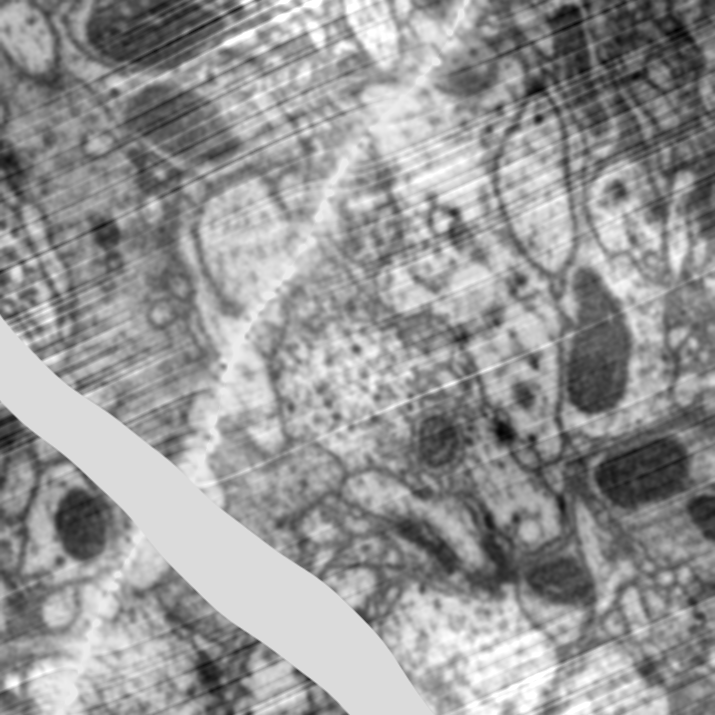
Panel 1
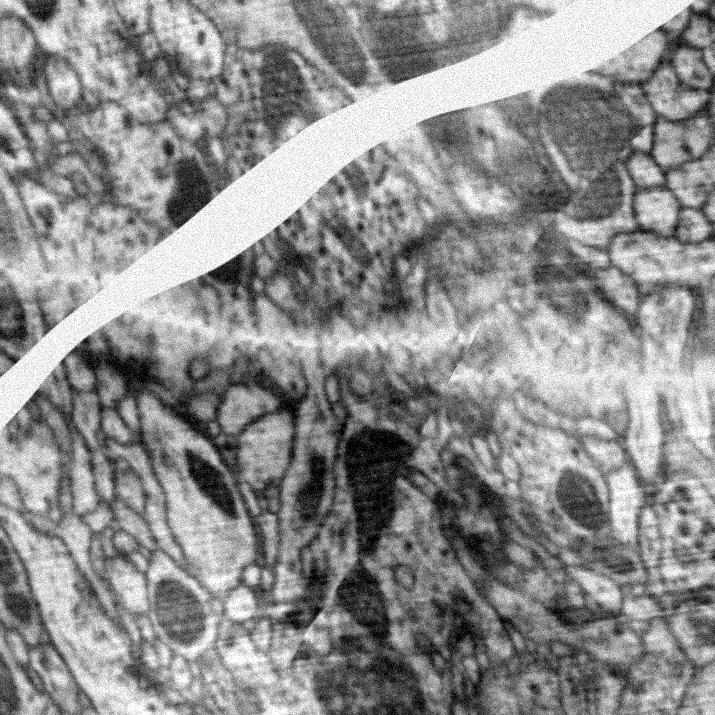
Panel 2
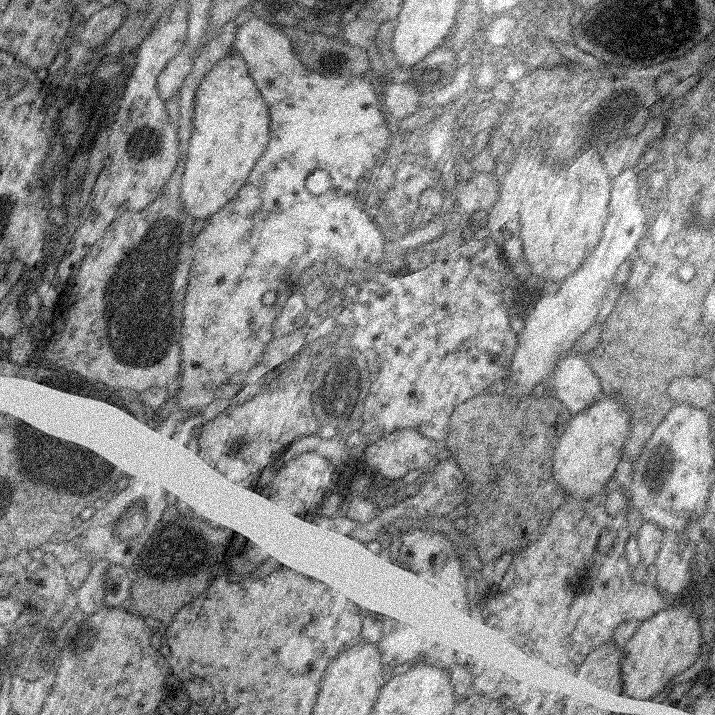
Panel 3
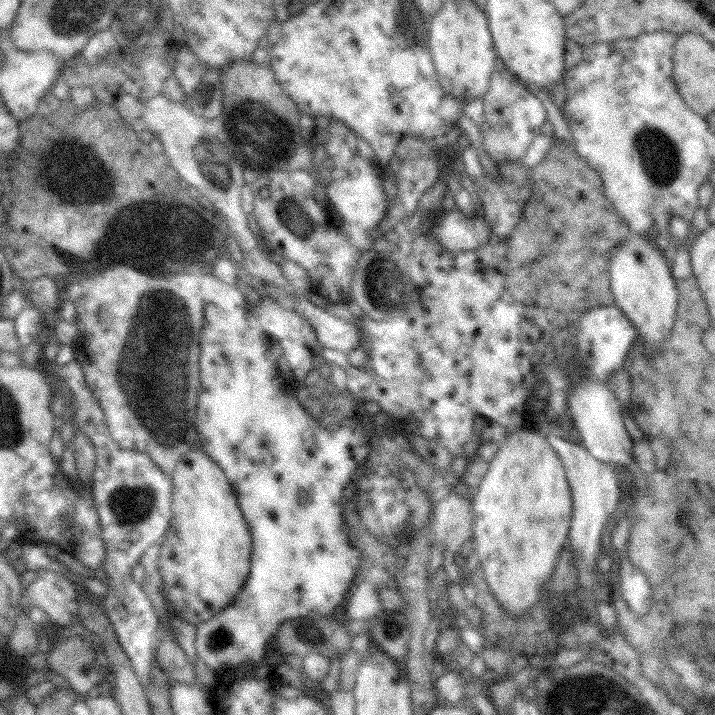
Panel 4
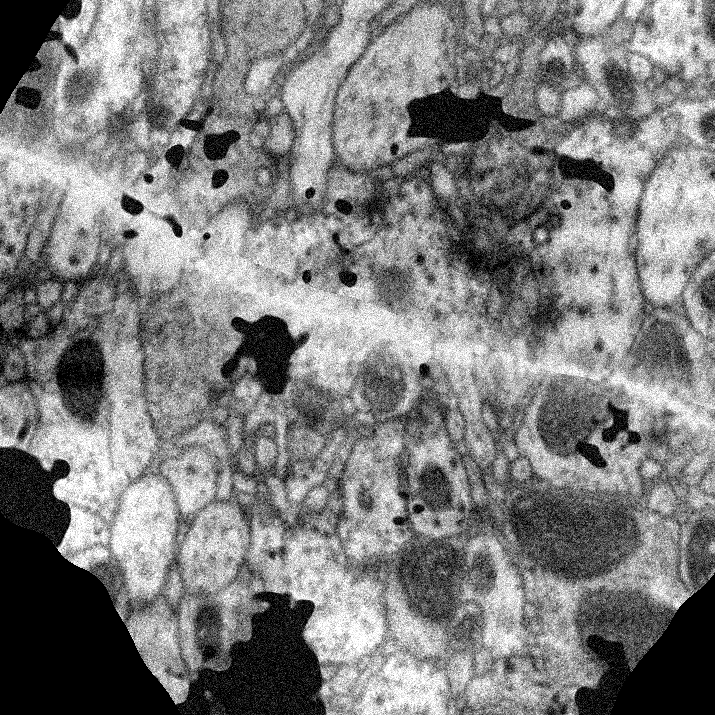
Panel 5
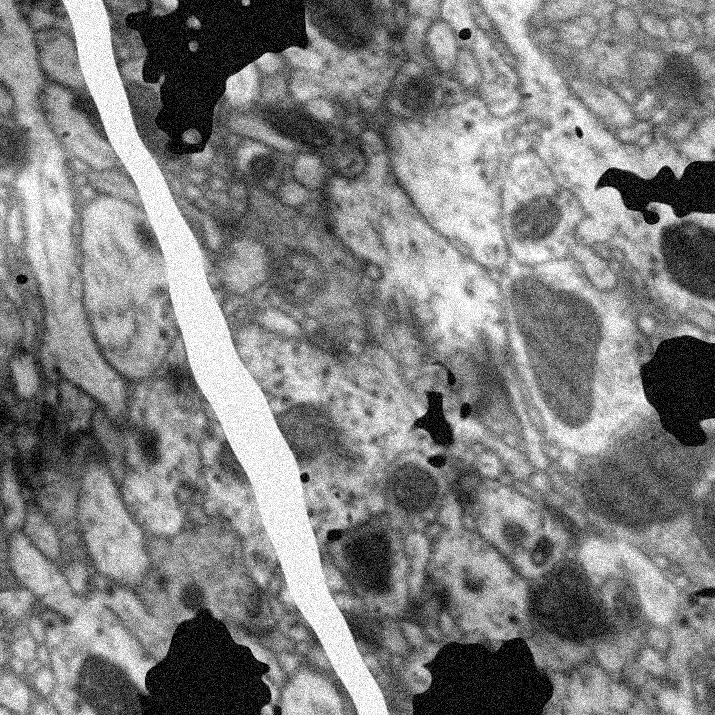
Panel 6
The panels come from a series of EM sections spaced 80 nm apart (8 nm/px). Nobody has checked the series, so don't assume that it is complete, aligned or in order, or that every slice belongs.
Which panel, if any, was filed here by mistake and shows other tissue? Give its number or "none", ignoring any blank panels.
2

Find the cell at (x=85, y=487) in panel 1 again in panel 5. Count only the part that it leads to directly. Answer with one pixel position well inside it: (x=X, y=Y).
(x=72, y=246)

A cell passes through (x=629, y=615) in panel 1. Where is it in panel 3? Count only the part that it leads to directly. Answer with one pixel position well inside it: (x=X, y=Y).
(x=90, y=597)

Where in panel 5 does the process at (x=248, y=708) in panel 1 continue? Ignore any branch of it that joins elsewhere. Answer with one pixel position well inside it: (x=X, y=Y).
(x=191, y=477)

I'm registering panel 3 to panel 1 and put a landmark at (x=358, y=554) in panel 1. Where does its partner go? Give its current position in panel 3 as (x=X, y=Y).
(x=415, y=514)

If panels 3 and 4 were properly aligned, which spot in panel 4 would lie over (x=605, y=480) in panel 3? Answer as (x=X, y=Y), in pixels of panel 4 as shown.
(x=662, y=244)

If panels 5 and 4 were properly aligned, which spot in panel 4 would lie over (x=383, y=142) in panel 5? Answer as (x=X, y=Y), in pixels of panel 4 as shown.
(x=509, y=480)

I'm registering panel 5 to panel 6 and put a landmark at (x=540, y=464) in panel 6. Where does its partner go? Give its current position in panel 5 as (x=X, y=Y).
(x=498, y=457)

